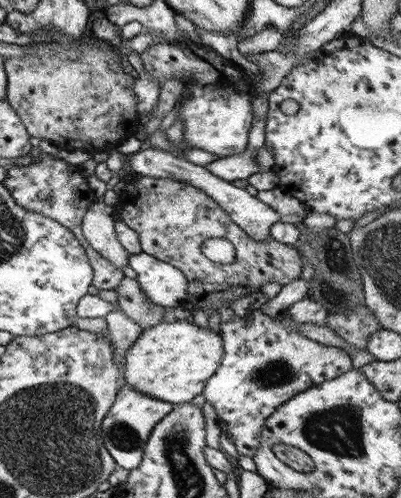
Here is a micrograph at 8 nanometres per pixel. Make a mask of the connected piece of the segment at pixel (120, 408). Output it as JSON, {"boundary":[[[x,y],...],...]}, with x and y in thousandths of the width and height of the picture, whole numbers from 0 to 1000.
{"boundary":[[[302,763],[284,805],[249,851],[254,890],[292,934],[322,946],[347,936],[354,922],[357,898],[377,861],[397,843],[416,835],[416,829],[426,827],[431,817],[434,813],[426,809],[392,803],[379,795],[367,795],[332,783],[309,763]]]}

